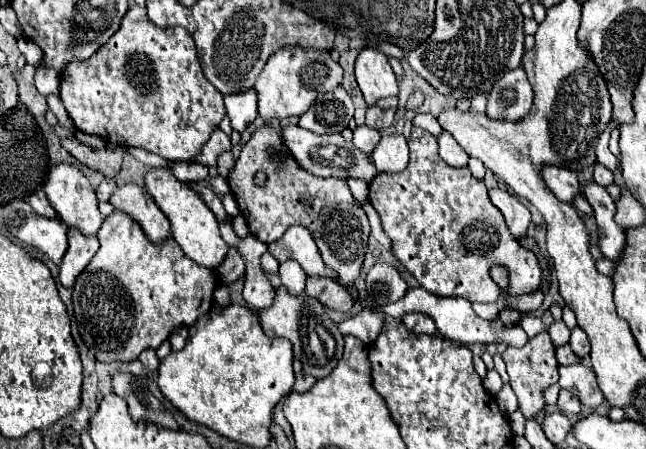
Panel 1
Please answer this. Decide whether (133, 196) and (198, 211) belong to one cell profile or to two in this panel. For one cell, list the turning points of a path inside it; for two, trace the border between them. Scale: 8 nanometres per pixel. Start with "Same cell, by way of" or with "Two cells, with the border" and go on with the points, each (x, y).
Two cells, with the border (146, 188), (148, 194), (151, 195), (153, 201), (155, 201), (156, 206), (159, 207), (159, 209), (166, 215), (166, 218), (170, 223), (172, 238)

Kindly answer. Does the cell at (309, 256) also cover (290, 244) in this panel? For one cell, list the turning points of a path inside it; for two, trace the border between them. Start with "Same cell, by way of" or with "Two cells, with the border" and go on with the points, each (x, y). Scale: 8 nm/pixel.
Same cell, by way of (301, 250)

